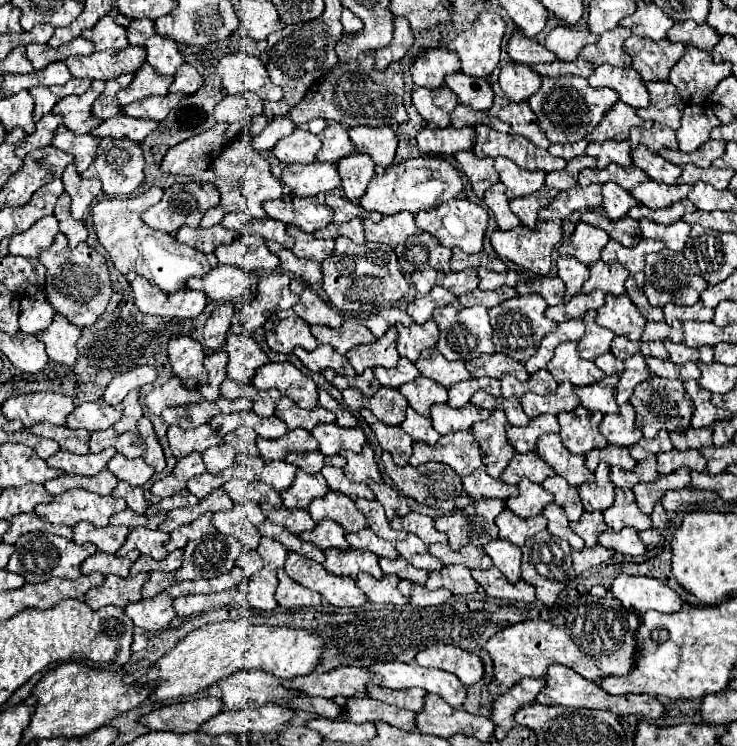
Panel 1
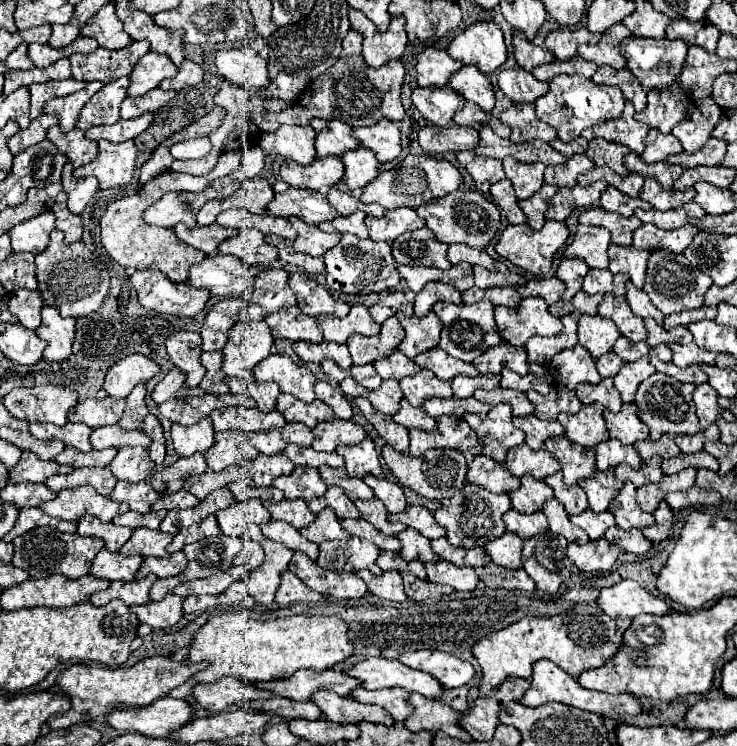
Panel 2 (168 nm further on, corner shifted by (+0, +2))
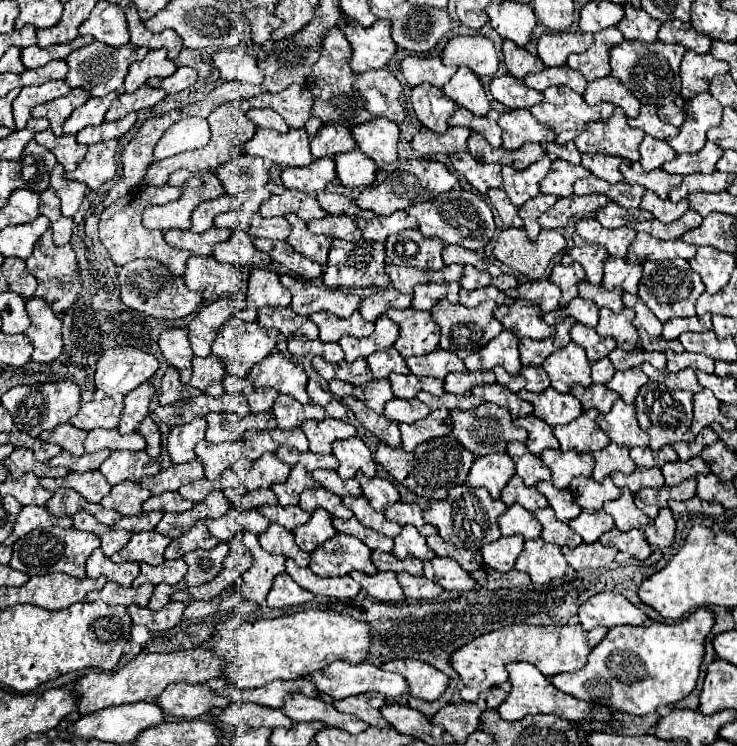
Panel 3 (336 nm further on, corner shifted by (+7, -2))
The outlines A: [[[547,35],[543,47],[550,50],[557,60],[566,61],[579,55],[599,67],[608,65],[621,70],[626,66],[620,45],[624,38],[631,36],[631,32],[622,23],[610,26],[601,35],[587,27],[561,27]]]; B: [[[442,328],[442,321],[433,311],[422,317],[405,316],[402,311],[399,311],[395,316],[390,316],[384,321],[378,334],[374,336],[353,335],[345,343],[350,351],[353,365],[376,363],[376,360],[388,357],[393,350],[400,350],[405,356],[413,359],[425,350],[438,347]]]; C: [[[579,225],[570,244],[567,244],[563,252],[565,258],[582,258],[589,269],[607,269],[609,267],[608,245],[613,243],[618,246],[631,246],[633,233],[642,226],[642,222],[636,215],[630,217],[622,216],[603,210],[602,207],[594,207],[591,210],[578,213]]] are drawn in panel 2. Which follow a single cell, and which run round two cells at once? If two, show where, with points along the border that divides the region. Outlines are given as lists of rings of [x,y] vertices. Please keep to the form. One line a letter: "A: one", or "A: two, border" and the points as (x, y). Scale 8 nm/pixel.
A: two, border (601, 35), (593, 44), (581, 44), (576, 50), (577, 54)
B: two, border (395, 316), (404, 330), (397, 349)
C: two, border (579, 224), (583, 223), (604, 228), (610, 235), (611, 242)

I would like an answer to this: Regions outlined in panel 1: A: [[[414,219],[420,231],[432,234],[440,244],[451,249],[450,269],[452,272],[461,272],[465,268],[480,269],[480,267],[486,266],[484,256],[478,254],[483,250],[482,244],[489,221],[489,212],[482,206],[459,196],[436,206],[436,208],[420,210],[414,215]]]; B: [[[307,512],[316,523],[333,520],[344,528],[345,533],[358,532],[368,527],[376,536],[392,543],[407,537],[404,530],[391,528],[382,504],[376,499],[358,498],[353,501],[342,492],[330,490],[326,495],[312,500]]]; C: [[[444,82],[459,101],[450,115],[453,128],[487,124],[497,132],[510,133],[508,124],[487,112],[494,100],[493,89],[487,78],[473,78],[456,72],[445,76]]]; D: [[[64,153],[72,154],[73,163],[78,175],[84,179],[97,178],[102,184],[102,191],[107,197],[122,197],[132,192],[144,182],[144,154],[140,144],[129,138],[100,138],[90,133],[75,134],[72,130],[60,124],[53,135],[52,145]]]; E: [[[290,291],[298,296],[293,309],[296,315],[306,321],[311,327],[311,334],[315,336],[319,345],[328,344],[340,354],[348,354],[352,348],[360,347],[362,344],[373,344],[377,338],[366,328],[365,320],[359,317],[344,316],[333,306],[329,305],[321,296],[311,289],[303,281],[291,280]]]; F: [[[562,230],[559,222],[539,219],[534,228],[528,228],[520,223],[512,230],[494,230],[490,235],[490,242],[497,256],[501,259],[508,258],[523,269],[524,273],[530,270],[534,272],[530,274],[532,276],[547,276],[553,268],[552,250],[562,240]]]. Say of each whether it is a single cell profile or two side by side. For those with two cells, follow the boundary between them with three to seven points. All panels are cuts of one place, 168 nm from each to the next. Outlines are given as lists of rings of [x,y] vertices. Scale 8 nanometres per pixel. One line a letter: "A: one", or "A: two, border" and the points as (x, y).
A: two, border (451, 249), (459, 247), (467, 253), (477, 254)
B: two, border (355, 501), (354, 504), (364, 516), (367, 526)
C: two, border (459, 103), (461, 102), (477, 110), (486, 111)
D: two, border (101, 138), (95, 151), (94, 159), (79, 174)
E: two, border (344, 316), (338, 327), (334, 328), (320, 324), (310, 326)
F: one

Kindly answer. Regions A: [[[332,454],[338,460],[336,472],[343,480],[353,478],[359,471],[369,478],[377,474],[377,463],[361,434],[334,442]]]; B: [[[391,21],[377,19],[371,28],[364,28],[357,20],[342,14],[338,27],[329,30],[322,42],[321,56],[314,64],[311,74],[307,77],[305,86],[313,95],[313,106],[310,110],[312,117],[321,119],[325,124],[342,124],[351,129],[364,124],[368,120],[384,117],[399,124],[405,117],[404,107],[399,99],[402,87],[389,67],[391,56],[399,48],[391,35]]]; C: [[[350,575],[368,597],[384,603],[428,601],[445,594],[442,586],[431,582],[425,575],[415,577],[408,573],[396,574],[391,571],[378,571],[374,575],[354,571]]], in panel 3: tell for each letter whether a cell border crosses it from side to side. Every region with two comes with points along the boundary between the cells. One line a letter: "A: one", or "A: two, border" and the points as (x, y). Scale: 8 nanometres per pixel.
A: one
B: two, border (338, 27), (349, 42), (351, 49), (349, 64), (356, 73), (388, 66)
C: two, border (396, 574), (395, 577), (406, 600)

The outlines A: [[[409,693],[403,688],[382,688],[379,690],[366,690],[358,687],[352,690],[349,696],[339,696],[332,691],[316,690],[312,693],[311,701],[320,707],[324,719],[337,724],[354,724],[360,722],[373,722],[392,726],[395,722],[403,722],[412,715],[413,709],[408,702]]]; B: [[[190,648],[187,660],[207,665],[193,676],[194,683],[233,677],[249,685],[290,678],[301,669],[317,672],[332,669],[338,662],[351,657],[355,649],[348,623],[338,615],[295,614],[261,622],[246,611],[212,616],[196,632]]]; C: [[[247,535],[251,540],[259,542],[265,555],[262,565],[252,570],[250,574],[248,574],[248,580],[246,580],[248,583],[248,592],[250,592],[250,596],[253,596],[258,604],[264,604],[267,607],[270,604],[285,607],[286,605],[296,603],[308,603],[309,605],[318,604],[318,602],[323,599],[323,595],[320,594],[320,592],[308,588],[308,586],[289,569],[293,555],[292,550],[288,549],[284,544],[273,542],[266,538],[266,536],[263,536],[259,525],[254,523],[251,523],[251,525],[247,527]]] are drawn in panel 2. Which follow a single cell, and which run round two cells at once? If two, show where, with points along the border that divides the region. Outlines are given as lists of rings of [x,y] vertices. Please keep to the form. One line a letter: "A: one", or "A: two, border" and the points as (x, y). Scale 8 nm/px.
A: two, border (350, 696), (362, 703), (380, 705), (395, 720)
B: one
C: two, border (289, 569), (286, 569), (280, 575), (280, 581), (274, 594), (275, 603)

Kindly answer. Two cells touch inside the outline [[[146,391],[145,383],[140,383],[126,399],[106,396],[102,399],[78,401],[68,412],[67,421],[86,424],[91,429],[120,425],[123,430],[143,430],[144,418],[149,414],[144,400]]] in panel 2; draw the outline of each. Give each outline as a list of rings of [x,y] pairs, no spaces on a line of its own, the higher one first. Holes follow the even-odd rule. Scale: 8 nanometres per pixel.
[[[140,383],[126,397],[126,407],[118,422],[123,430],[143,430],[144,418],[149,414],[144,400],[147,395],[146,391],[145,383]]]
[[[106,396],[102,399],[87,399],[78,404],[67,414],[67,421],[82,423],[94,429],[106,425],[118,425],[126,407],[125,399]]]

